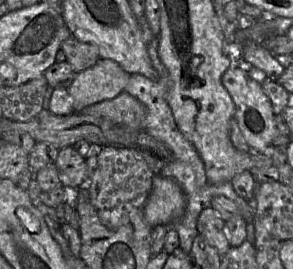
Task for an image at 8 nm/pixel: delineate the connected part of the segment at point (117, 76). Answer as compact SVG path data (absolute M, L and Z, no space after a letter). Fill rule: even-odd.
M99 59L93 67L76 74L68 89L74 111L117 97L125 92L130 77L117 62Z

